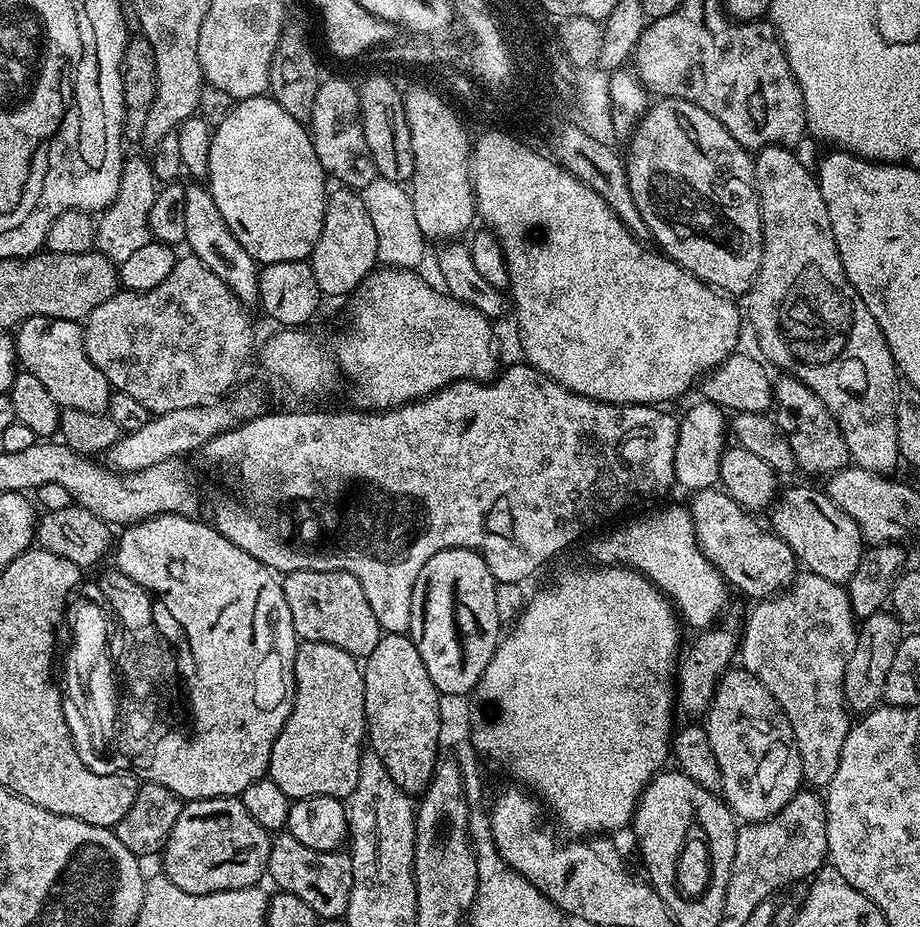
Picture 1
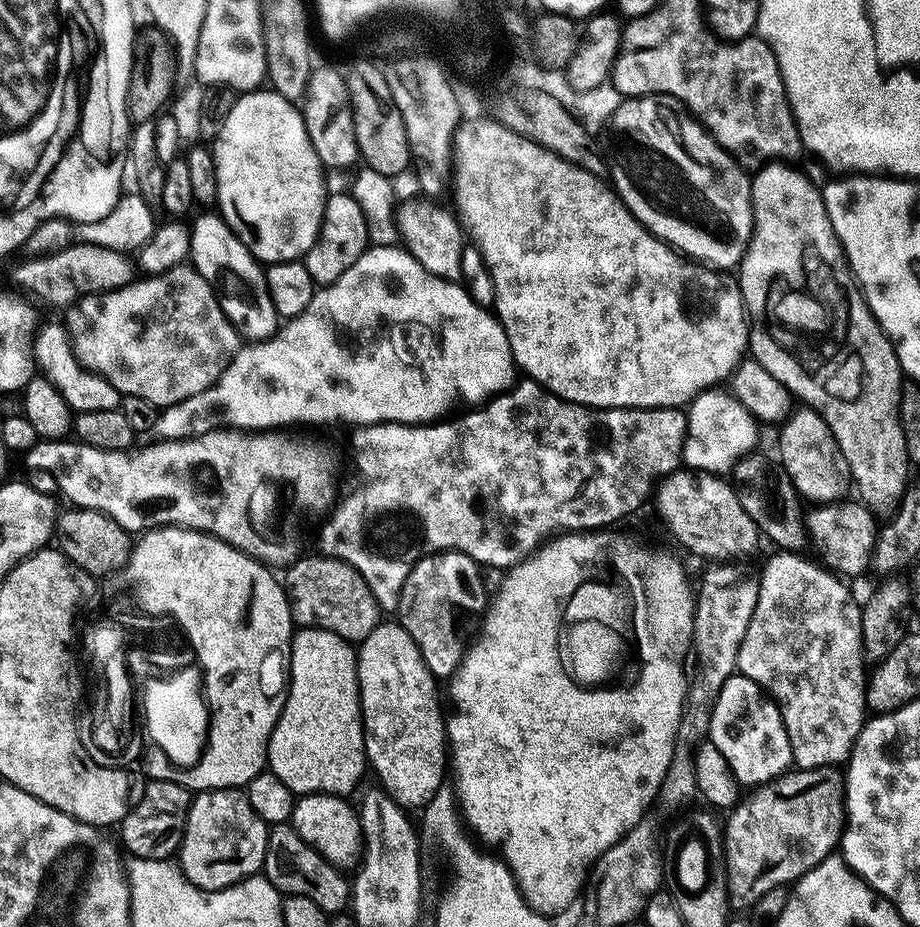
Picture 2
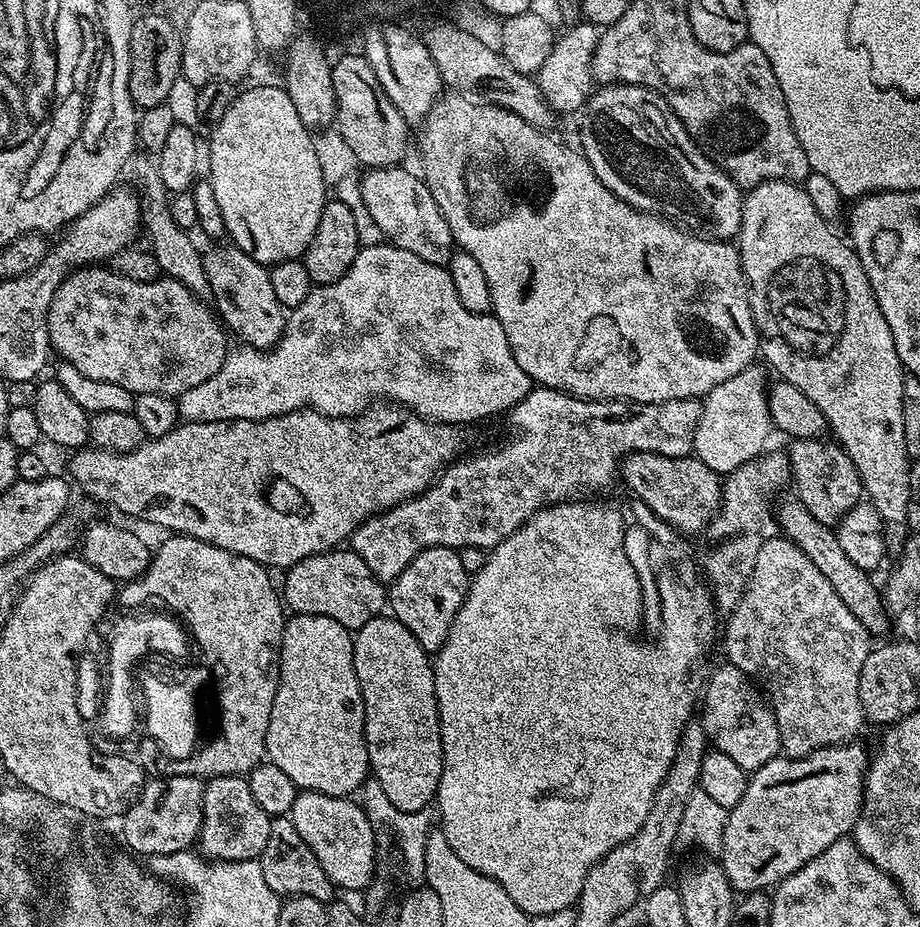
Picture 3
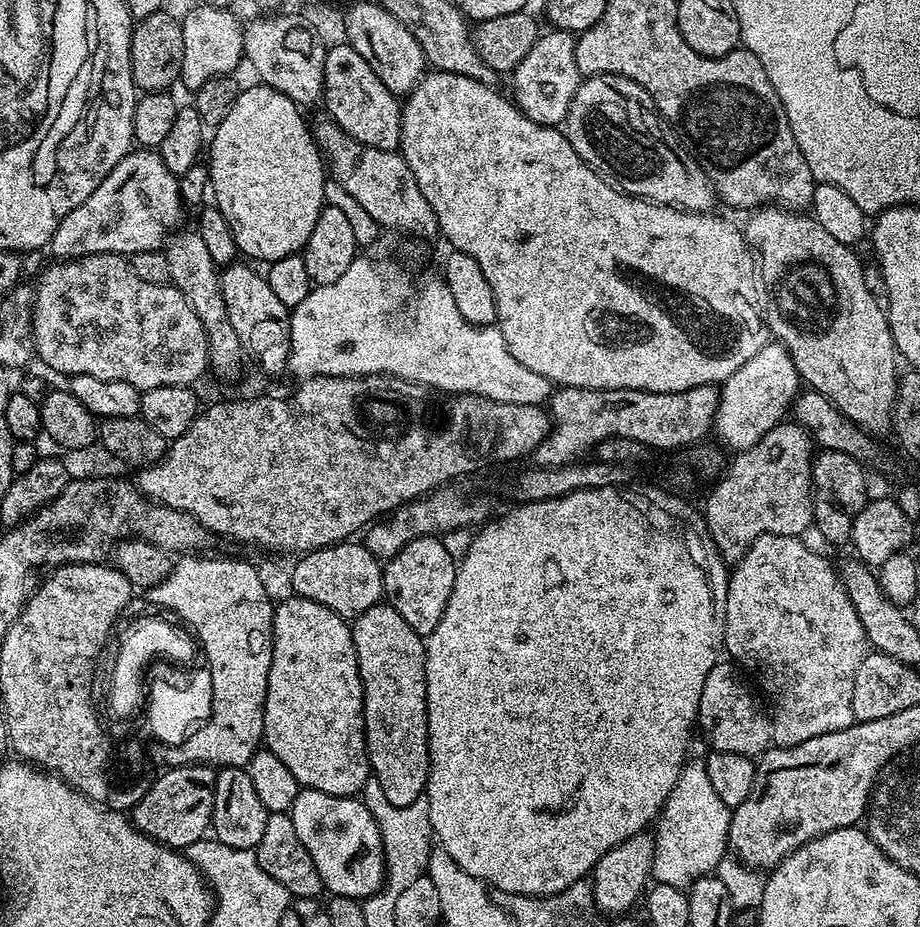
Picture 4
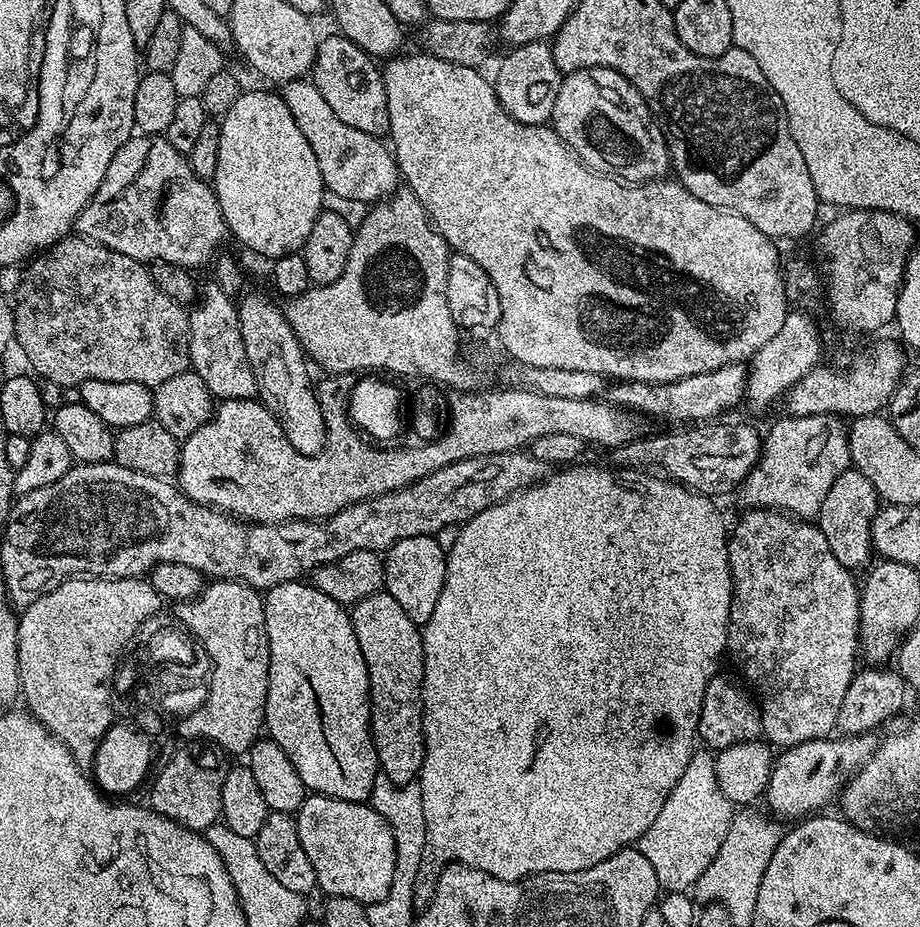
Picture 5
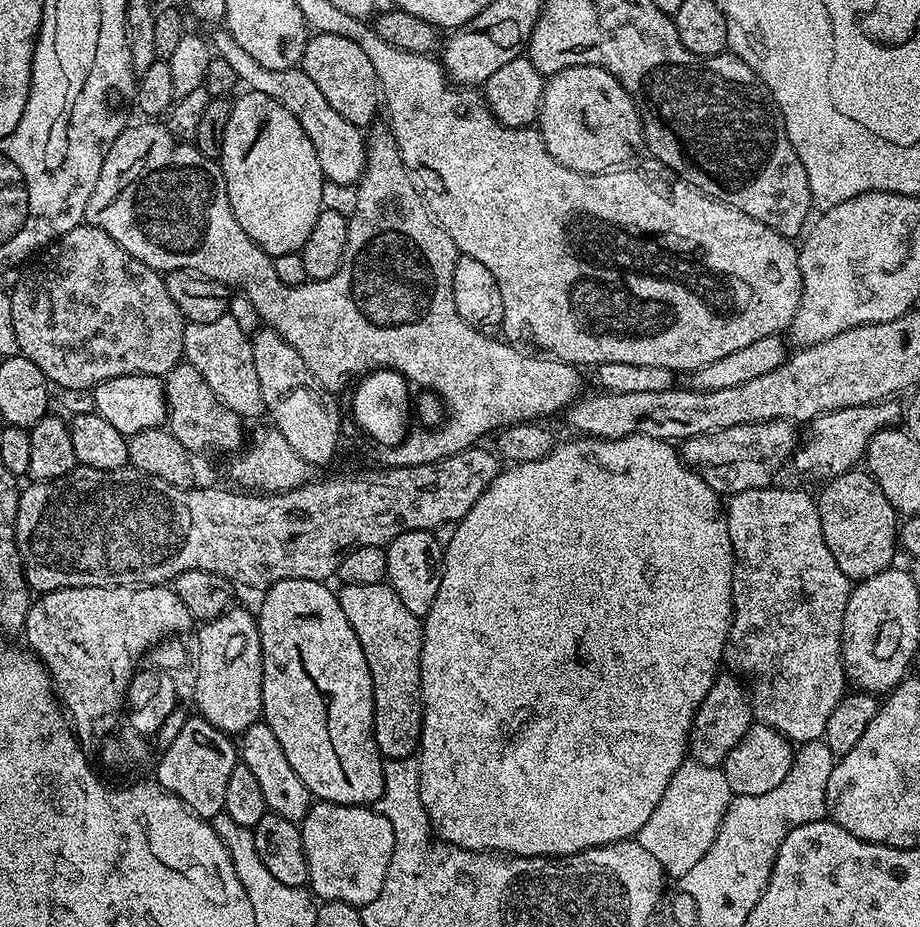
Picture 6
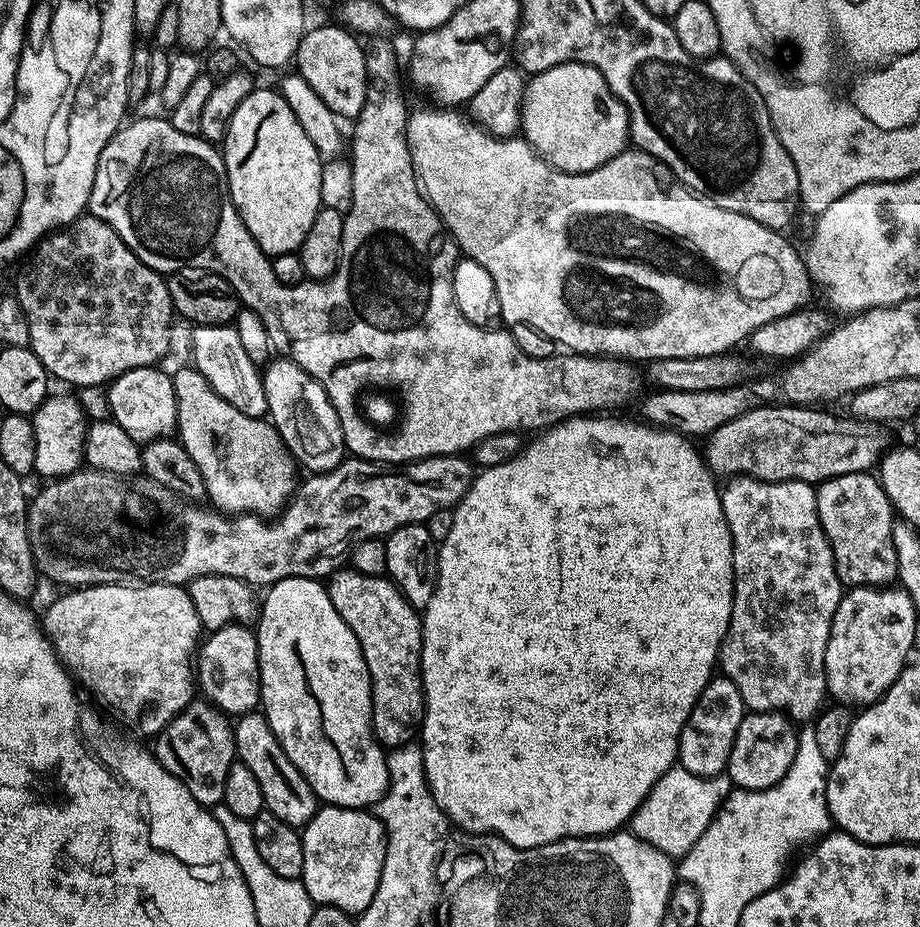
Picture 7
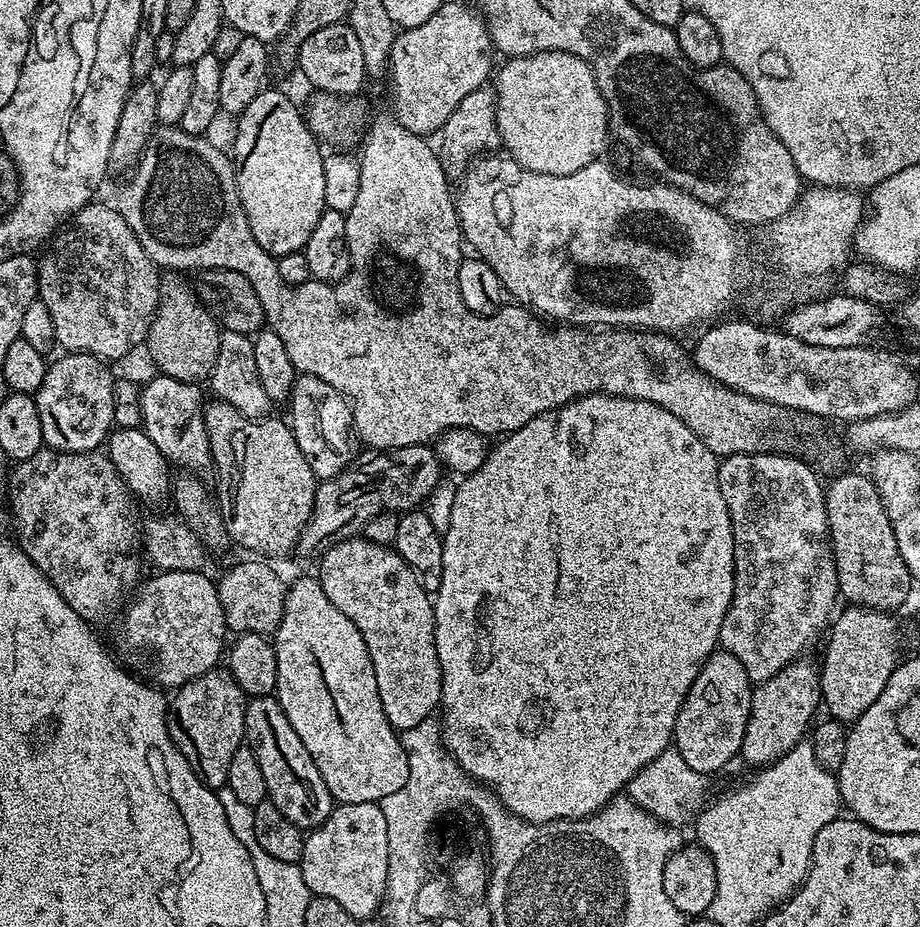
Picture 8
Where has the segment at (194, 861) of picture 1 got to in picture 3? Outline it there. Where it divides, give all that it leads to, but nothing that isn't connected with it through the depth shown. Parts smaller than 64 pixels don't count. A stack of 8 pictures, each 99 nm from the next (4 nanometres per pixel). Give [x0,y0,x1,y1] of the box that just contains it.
[199,776,272,862]

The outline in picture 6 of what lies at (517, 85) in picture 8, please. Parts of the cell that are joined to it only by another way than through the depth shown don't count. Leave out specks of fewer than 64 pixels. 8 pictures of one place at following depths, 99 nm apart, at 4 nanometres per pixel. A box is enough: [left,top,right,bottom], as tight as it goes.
[538,64,644,174]

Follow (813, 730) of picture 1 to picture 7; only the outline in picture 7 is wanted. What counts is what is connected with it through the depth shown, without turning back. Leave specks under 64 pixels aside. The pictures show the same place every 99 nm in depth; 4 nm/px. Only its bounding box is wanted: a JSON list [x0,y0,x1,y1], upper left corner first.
[719,475,842,722]

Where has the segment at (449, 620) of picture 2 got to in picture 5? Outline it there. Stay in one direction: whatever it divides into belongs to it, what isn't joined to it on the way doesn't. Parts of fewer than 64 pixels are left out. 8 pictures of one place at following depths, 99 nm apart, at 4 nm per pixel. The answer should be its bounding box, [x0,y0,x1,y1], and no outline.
[383,536,448,626]

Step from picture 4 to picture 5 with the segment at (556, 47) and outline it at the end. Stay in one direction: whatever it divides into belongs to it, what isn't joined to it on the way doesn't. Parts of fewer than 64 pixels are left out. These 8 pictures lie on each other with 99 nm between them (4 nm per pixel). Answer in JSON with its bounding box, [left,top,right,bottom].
[494,42,562,125]

